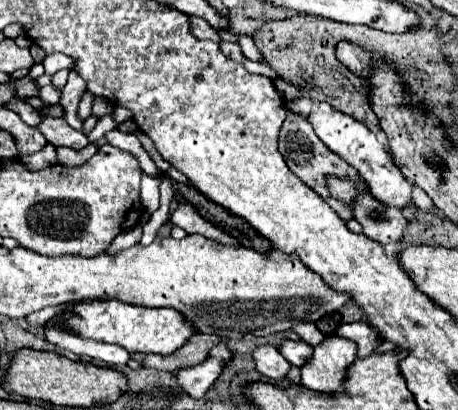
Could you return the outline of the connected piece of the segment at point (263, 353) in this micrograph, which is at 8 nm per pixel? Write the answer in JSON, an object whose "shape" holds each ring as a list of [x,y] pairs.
{"shape":[[[260,346],[254,352],[254,362],[256,362],[256,370],[264,376],[268,376],[270,380],[274,380],[276,384],[282,382],[288,372],[290,372],[290,364],[286,362],[286,358],[280,354],[278,348],[274,346]]]}

